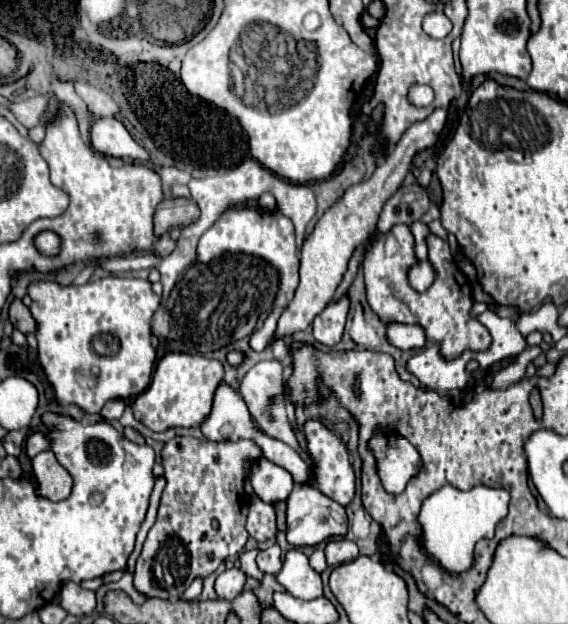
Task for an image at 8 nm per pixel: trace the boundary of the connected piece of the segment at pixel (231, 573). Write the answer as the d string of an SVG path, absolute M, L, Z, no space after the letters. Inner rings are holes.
M229 568L215 580L215 592L219 600L235 600L243 592L245 574L239 568Z

